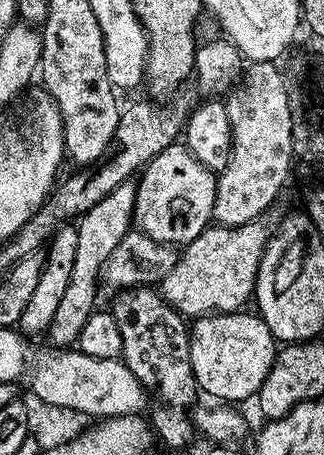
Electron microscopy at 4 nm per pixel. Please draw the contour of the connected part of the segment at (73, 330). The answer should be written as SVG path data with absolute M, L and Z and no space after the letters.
M129 180L121 183L112 190L107 198L102 198L96 206L79 217L77 223L76 257L73 262L72 278L66 290L63 301L56 308L55 317L52 318L47 337L53 347L68 348L78 341L80 330L91 314L96 310L96 294L103 265L106 264L109 254L116 250L120 239L124 238L133 227L135 210L135 190L137 183Z

